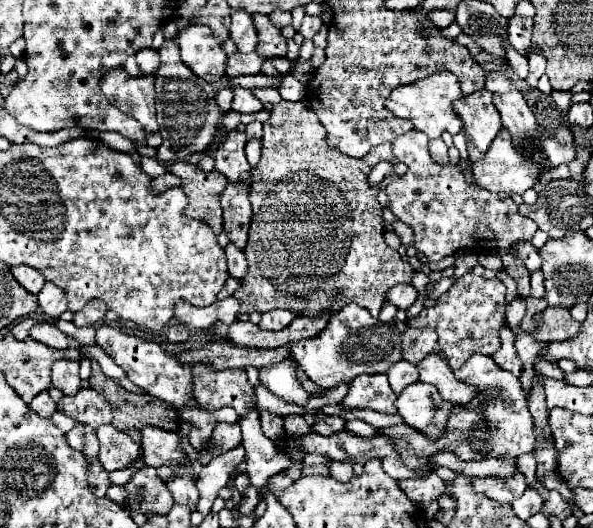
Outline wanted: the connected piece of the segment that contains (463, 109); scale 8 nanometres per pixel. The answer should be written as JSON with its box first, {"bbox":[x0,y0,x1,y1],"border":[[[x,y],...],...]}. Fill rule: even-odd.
{"bbox":[453,91,503,153],"border":[[[477,91],[469,97],[453,101],[453,111],[463,121],[463,131],[467,139],[481,151],[487,153],[495,135],[503,129],[497,109],[493,107],[489,91]]]}

